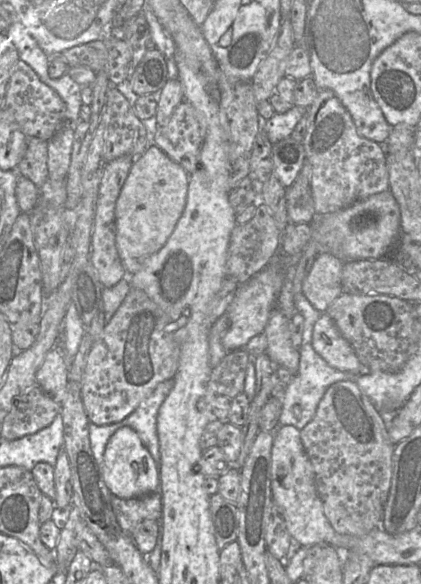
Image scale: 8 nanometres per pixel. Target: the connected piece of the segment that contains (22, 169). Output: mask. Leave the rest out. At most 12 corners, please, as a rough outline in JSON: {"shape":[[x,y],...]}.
{"shape":[[27,139],[18,171],[37,187],[48,179],[47,141]]}

